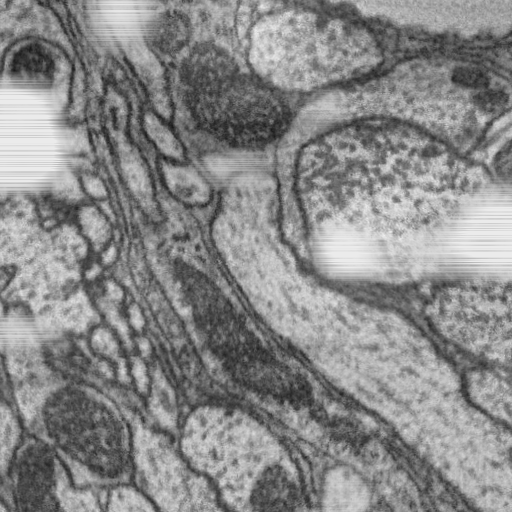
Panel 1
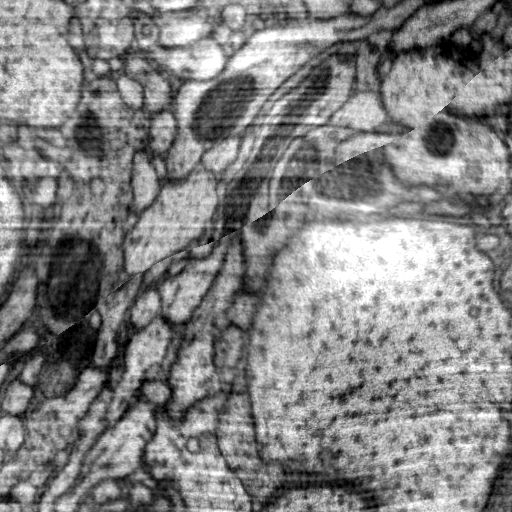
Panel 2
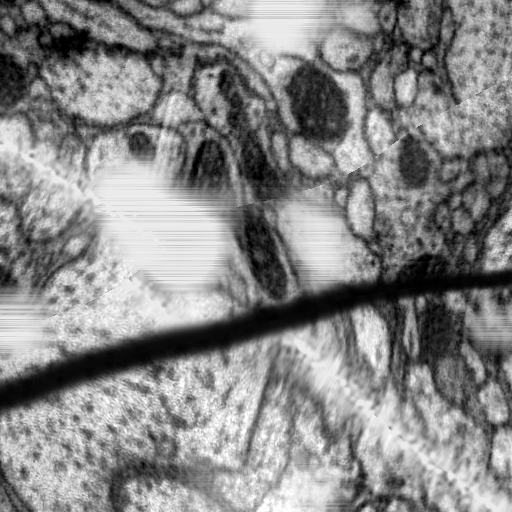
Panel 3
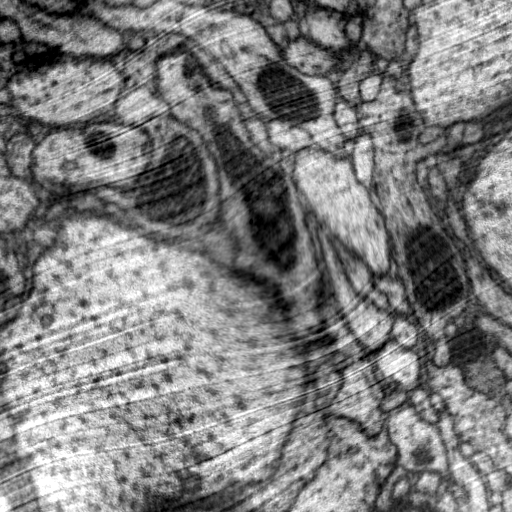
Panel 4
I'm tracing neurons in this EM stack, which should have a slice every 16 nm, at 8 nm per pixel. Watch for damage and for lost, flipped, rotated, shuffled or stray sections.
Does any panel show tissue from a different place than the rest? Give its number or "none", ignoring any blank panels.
1

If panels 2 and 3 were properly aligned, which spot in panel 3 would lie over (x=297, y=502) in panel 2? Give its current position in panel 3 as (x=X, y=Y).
(x=200, y=506)

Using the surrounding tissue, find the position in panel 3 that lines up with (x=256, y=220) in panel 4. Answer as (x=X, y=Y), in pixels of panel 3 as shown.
(x=250, y=261)

